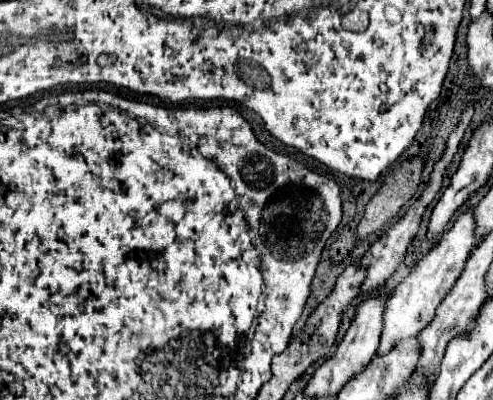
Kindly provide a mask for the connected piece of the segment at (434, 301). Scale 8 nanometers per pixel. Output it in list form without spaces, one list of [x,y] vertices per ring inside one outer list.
[[[465,209],[457,219],[453,221],[453,227],[445,231],[439,241],[429,249],[411,269],[411,273],[395,287],[393,297],[389,299],[389,309],[385,313],[385,329],[381,335],[381,345],[379,345],[379,355],[387,353],[391,345],[395,345],[403,337],[413,337],[423,331],[429,321],[435,317],[435,309],[449,291],[449,285],[453,285],[453,279],[457,279],[457,273],[461,273],[469,253],[473,251],[473,243],[477,241],[477,223],[475,223],[475,211]]]

